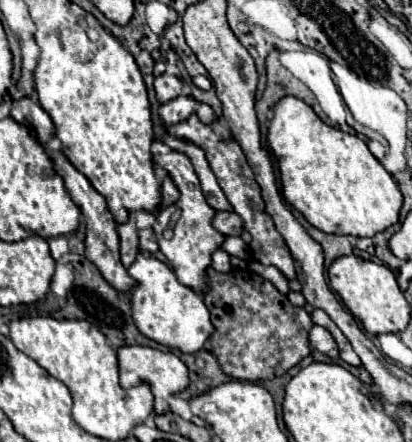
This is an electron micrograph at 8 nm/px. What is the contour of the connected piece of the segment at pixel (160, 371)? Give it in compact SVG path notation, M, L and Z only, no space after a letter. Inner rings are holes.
M126 346L118 350L118 362L120 362L120 386L122 388L134 388L140 384L148 384L150 392L154 394L154 412L164 414L168 412L168 398L186 390L190 384L188 368L186 364L174 356L172 352L160 352L148 346Z

